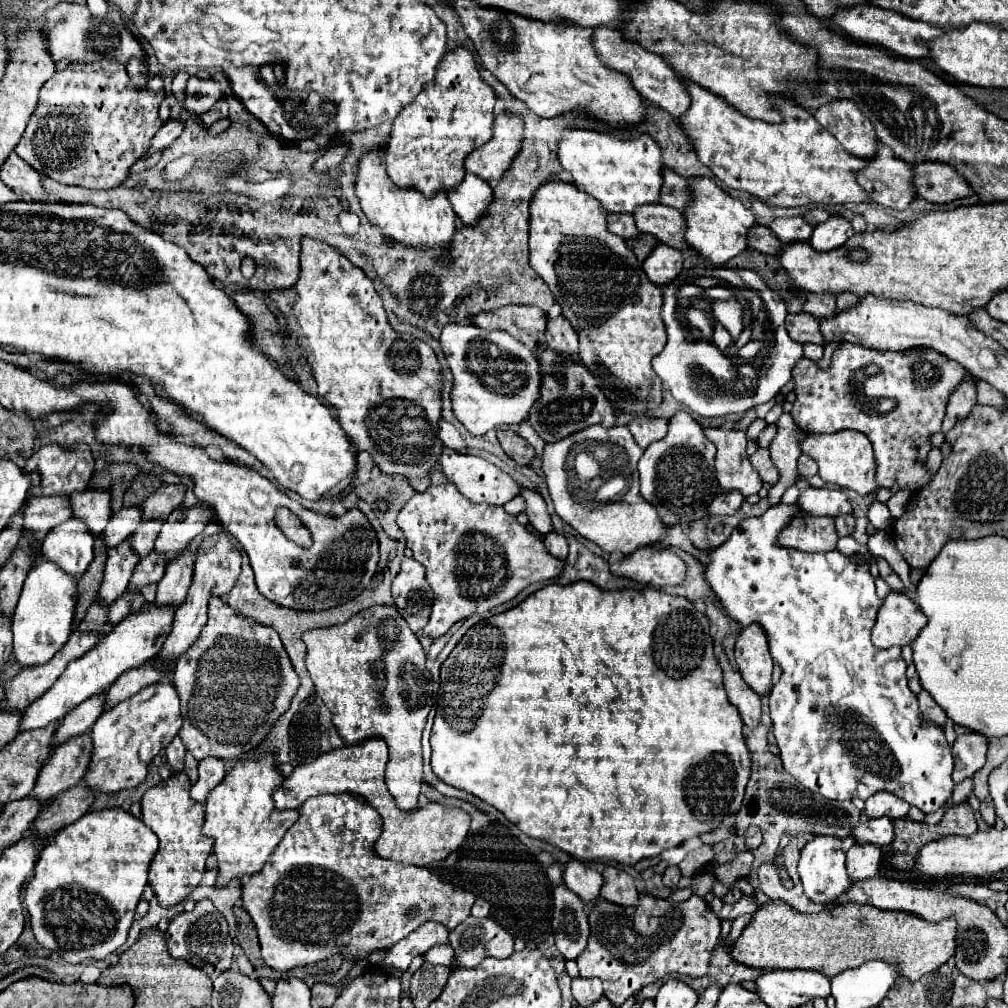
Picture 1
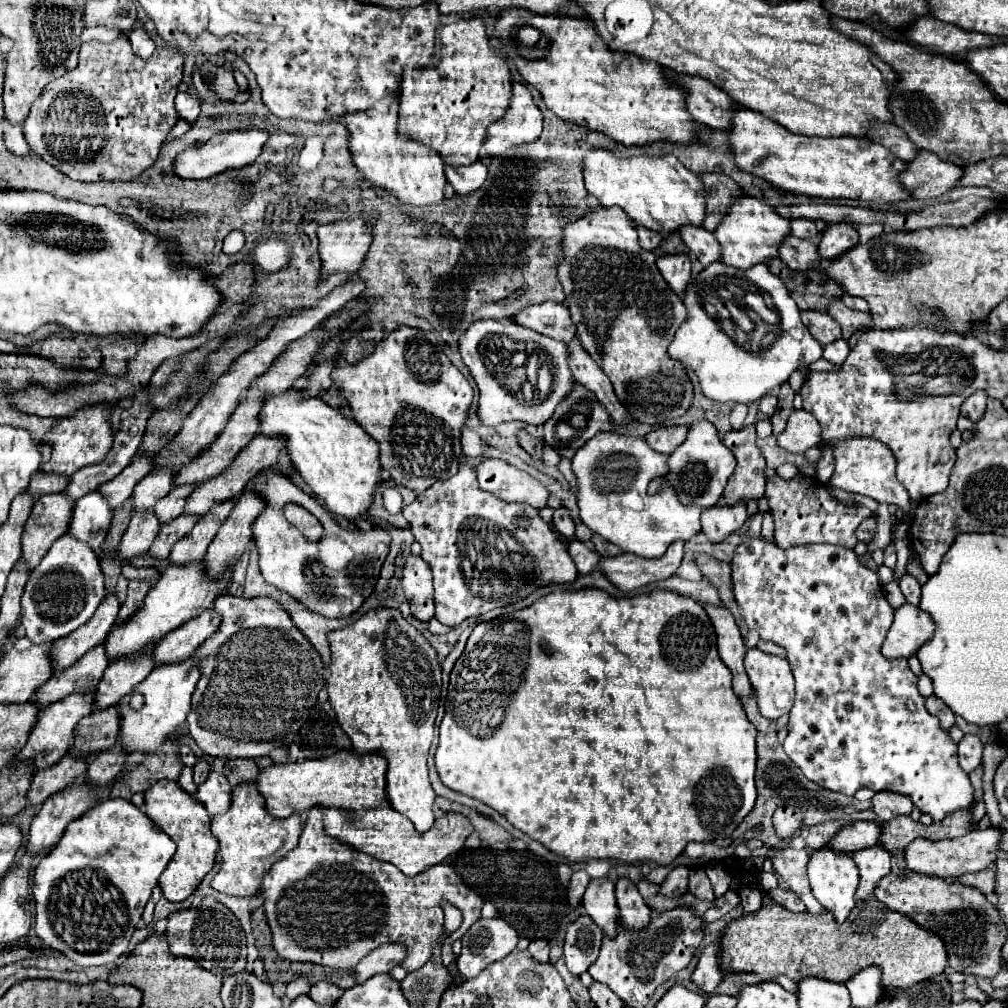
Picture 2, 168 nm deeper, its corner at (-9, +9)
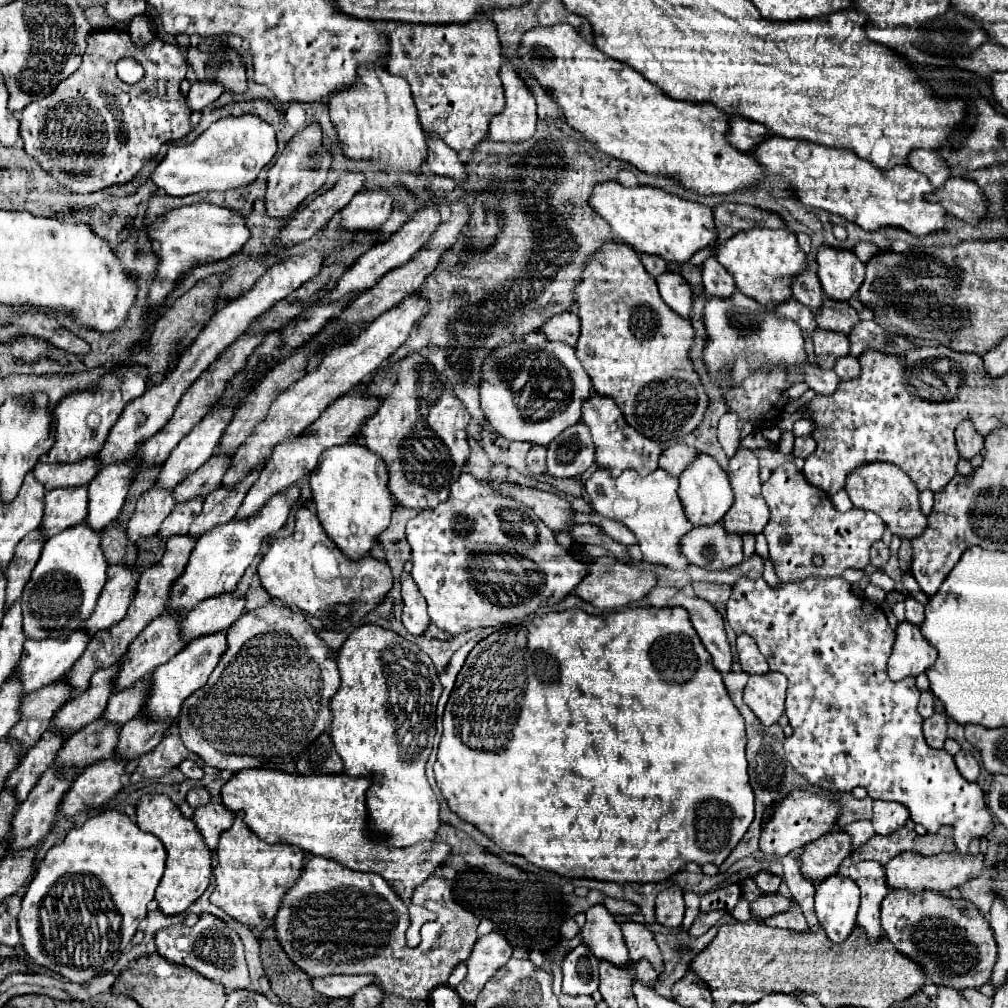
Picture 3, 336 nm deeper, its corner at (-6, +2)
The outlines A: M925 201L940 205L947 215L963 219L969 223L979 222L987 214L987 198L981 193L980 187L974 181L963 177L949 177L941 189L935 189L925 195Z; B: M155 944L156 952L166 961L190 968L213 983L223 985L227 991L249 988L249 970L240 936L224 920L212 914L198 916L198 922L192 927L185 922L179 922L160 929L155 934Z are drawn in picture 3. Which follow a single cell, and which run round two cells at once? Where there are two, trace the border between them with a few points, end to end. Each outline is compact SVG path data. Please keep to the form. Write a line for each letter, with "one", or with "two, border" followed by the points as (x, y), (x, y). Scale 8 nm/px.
A: one
B: one

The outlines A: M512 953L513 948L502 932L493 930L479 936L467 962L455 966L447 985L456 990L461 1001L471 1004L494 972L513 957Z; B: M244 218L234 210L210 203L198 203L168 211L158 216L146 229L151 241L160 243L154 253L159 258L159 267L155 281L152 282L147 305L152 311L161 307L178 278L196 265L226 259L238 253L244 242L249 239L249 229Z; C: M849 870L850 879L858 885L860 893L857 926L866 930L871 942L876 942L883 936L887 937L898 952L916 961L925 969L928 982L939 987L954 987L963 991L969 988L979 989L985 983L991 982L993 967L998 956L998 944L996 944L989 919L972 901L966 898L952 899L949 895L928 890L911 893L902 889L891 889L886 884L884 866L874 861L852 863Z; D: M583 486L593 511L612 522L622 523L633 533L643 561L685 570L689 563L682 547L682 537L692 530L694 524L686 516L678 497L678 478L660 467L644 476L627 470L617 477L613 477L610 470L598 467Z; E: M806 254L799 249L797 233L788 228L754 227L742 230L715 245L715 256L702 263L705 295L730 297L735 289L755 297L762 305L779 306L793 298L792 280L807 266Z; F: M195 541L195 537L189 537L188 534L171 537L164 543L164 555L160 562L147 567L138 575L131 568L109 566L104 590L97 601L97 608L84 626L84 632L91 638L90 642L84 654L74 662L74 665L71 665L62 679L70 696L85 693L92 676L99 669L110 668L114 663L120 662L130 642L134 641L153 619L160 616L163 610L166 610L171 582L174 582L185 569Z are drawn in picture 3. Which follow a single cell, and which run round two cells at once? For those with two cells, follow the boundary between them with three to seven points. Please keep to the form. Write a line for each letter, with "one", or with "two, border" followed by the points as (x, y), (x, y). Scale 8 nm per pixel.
A: two, border (466, 962), (467, 971), (455, 988)
B: one
C: two, border (890, 888), (880, 902), (879, 907), (880, 926), (885, 935)
D: one
E: two, border (715, 256), (731, 275), (737, 288)
F: two, border (138, 575), (125, 615), (115, 624), (103, 628), (90, 637)

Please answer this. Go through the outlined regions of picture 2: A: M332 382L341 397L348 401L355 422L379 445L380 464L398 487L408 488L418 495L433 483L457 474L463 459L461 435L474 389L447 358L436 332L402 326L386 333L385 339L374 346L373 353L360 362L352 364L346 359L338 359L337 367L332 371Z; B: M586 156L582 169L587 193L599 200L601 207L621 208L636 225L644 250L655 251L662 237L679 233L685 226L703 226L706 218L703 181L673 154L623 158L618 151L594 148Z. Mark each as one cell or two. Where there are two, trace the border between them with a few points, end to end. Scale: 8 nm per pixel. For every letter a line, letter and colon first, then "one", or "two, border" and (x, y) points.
A: one
B: two, border (636, 226), (642, 225), (655, 231), (661, 237)

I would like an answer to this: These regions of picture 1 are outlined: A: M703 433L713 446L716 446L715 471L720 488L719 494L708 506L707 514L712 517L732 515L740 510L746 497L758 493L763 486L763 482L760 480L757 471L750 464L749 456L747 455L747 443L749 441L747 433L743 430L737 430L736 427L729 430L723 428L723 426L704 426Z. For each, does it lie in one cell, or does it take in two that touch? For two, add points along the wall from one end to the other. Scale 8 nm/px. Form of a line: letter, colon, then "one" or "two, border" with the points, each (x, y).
A: two, border (720, 491), (736, 489), (744, 498)

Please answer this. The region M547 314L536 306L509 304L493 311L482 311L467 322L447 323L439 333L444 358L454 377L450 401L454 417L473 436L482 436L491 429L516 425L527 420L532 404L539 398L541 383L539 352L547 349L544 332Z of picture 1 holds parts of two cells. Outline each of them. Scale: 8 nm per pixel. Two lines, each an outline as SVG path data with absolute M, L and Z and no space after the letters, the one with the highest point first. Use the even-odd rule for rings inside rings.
M504 305L493 311L482 311L471 315L467 323L484 331L507 331L514 339L537 353L547 349L544 340L547 314L536 306Z
M467 322L447 323L439 333L444 358L454 377L450 401L454 417L473 436L527 420L539 398L539 354L507 331L484 331Z

